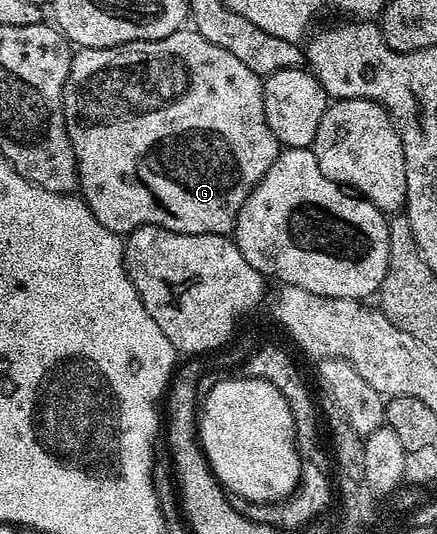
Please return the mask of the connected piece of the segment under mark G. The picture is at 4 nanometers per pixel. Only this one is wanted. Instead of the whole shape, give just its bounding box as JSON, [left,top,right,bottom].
[62,30,280,236]

